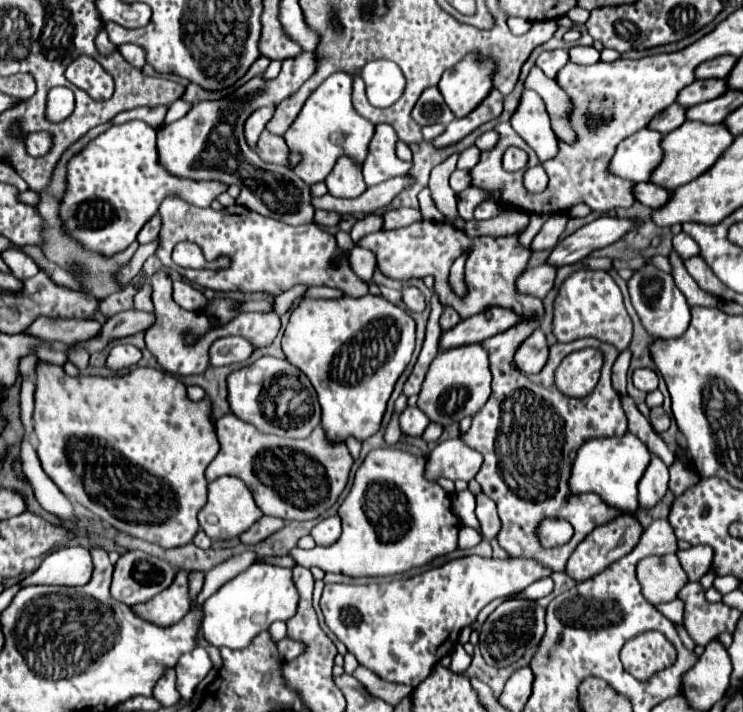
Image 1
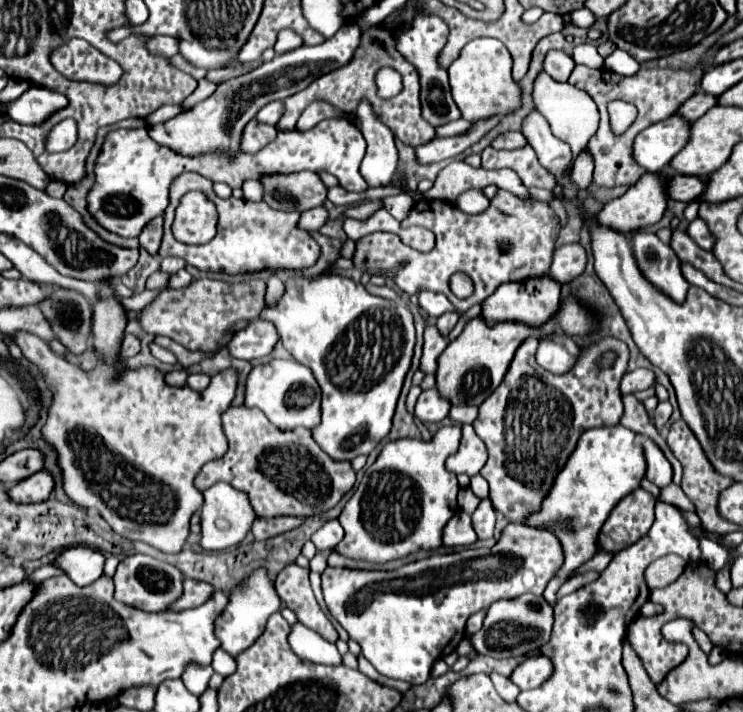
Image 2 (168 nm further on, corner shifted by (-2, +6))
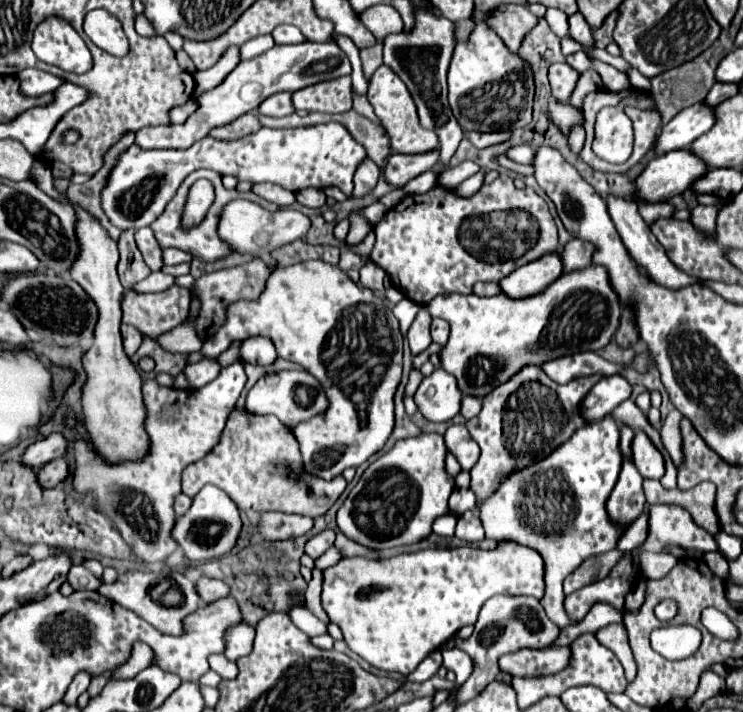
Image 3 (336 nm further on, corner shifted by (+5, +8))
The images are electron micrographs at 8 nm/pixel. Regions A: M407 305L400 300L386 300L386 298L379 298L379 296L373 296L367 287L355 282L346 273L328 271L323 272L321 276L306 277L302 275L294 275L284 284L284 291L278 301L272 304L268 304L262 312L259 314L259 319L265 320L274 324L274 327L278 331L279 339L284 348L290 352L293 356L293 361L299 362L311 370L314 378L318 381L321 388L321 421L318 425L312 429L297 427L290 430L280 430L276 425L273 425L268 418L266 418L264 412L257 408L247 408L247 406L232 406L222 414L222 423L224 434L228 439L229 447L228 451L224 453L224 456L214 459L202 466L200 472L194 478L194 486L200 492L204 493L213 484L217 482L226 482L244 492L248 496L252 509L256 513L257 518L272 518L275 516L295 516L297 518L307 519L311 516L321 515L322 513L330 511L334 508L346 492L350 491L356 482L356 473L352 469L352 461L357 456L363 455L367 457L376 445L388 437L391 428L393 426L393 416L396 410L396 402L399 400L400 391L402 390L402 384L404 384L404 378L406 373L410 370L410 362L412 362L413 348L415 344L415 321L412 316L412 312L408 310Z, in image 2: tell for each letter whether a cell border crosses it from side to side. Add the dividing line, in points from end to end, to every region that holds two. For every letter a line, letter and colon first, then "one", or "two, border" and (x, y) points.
A: two, border (311, 429), (313, 440), (335, 461), (348, 461), (350, 463)

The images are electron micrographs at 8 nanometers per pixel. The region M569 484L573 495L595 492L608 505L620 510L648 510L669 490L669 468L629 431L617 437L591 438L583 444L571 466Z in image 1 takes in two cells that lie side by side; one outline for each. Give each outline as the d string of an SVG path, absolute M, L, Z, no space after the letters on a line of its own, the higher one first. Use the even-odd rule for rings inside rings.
M630 431L617 437L591 438L580 447L571 466L570 490L573 495L595 492L610 506L637 511L638 483L650 465L651 458L648 447Z
M652 455L650 465L646 468L638 483L639 508L654 508L669 490L669 468L658 456Z

